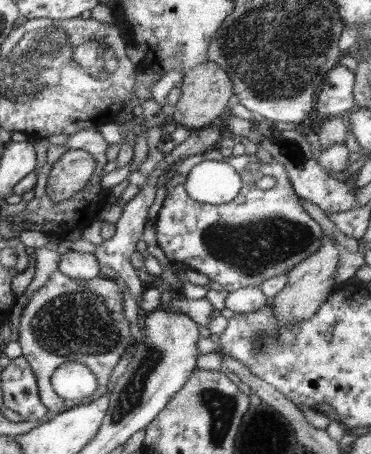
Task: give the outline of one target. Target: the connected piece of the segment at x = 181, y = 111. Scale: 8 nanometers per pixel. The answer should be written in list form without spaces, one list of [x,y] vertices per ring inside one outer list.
[[[209,60],[184,73],[181,91],[181,96],[174,106],[172,122],[191,130],[221,121],[228,114],[227,103],[234,99],[234,85],[227,75],[227,70]]]

